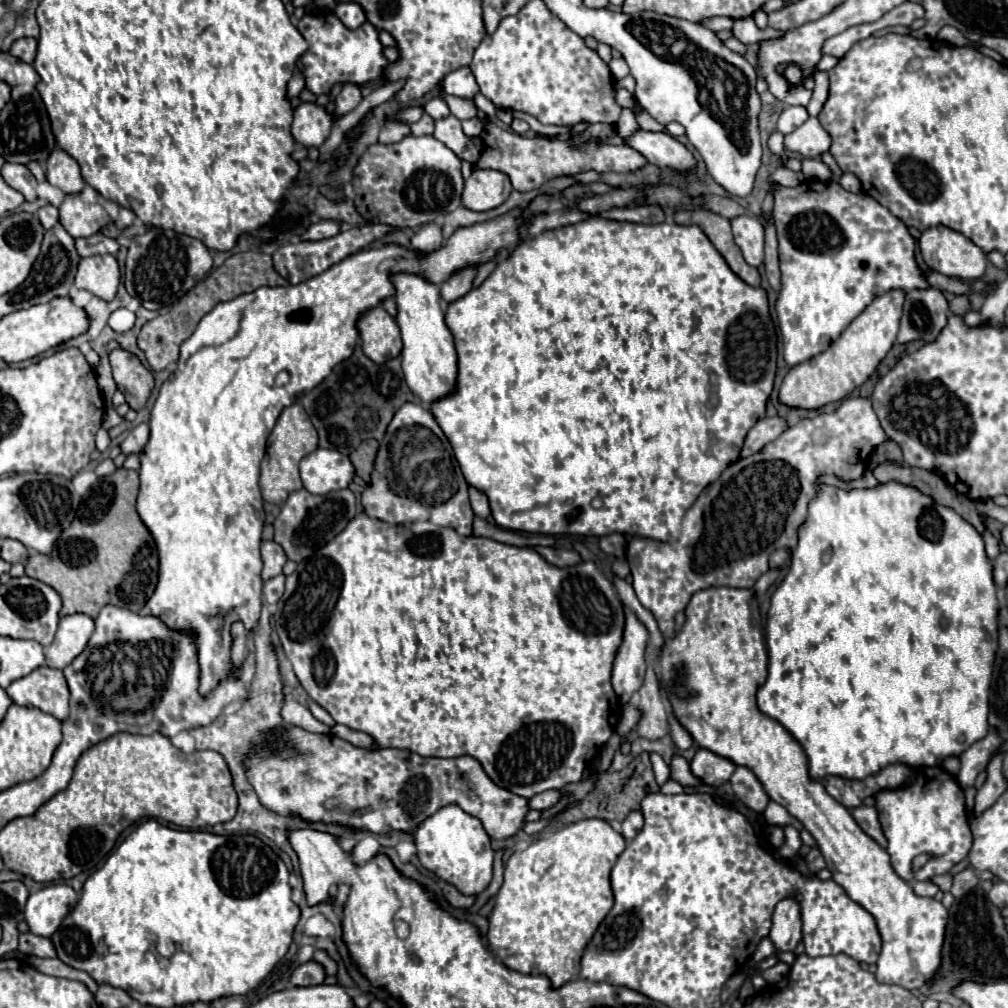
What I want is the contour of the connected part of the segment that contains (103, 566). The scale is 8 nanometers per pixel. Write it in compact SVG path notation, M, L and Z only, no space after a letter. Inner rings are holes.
M120 468L114 474L98 478L84 494L72 524L60 534L52 556L34 552L34 556L28 558L26 574L52 586L62 596L64 610L60 616L82 612L96 618L106 604L138 612L152 596L158 578L158 554L150 530L140 522L136 512L136 498L136 470ZM64 538L68 538L68 554L64 554Z

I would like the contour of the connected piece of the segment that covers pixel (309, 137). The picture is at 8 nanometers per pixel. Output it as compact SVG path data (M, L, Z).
M300 104L294 110L292 138L304 148L320 148L332 128L332 116L316 104Z

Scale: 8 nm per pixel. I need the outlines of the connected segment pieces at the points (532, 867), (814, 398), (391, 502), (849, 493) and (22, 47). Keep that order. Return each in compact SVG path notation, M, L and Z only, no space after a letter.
M588 818L568 824L562 830L536 840L522 852L514 852L504 866L504 884L496 894L494 908L488 918L488 942L492 954L500 958L504 966L520 974L548 976L554 988L578 978L584 946L614 904L610 870L624 848L624 836L616 832L606 820Z
M890 290L874 298L872 304L858 318L852 320L852 324L840 334L838 340L830 344L826 352L794 366L786 374L778 392L778 402L790 408L816 410L830 402L848 398L858 386L862 386L872 376L880 360L894 346L898 334L898 322L902 316L902 304L904 304L904 290Z
M406 402L396 410L384 440L378 446L370 484L362 492L362 508L368 518L386 524L428 520L454 528L460 536L472 536L474 512L468 502L468 484L454 458L452 446L428 408Z
M880 482L874 488L862 488L862 490L842 490L836 486L826 486L822 484L818 488L816 498L808 504L808 518L800 524L798 530L798 546L792 550L792 558L790 558L790 570L786 574L786 578L782 580L782 584L776 588L776 592L770 598L770 610L768 610L768 632L766 632L766 646L768 646L768 680L766 684L758 690L758 708L770 716L772 720L780 722L804 748L806 756L808 756L808 766L810 766L810 776L820 780L828 774L832 776L844 776L850 780L862 780L870 774L876 774L882 770L882 766L888 764L896 764L896 762L904 762L908 766L936 766L940 764L944 758L948 756L960 756L964 752L964 744L972 746L976 740L984 738L984 734L988 734L988 688L990 688L990 678L992 678L992 662L994 662L994 654L996 654L996 646L998 646L998 598L996 598L996 584L992 578L992 560L986 556L984 550L984 540L982 534L968 524L960 514L956 514L952 508L942 506L938 502L934 502L930 496L922 494L918 488L902 484L902 482Z
M20 38L20 40L16 40L12 44L12 48L10 48L10 54L20 58L26 64L32 64L34 58L36 58L36 40L34 38Z

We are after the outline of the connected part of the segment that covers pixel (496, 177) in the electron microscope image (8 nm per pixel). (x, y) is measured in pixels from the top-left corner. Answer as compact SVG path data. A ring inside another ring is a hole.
M474 168L464 184L462 204L470 210L492 210L500 206L512 192L510 178L498 170Z

